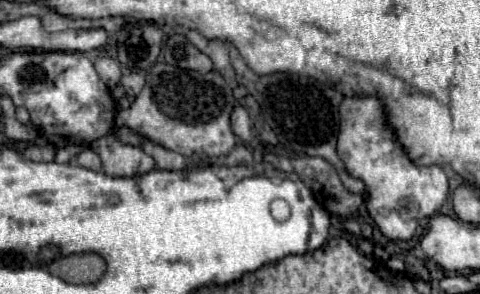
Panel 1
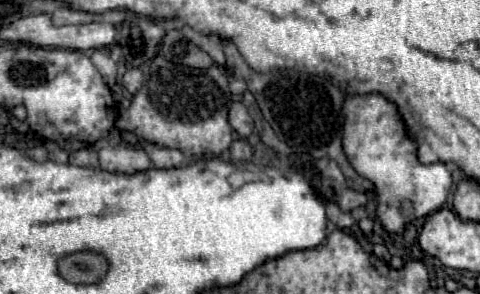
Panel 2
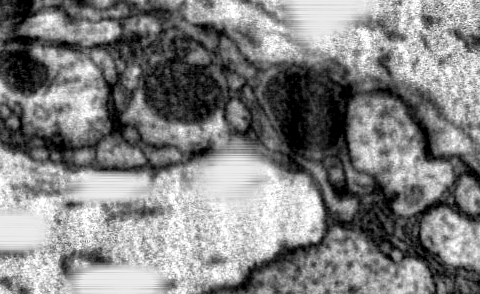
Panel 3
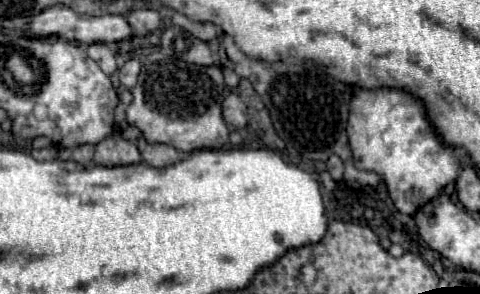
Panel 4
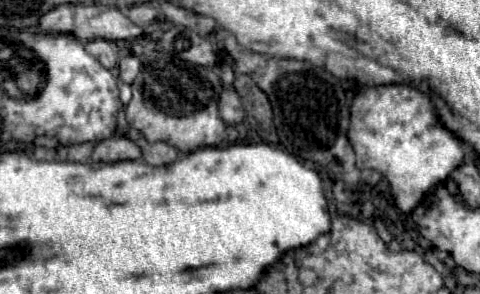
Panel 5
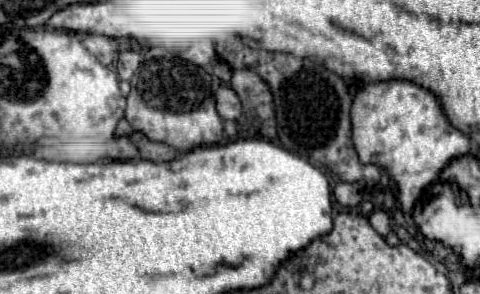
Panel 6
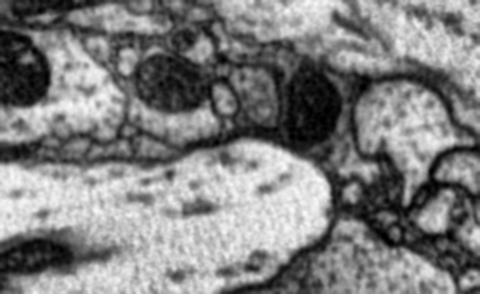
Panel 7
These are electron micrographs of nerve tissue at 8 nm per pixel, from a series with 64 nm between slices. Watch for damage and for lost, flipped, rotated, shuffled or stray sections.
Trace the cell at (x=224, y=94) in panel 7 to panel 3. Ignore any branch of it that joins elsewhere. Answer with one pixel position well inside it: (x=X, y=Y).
(x=238, y=115)

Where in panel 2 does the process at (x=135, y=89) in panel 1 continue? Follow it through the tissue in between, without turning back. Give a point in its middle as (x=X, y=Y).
(x=133, y=80)

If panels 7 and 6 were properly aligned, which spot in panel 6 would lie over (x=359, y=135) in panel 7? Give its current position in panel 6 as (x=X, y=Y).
(x=359, y=135)

